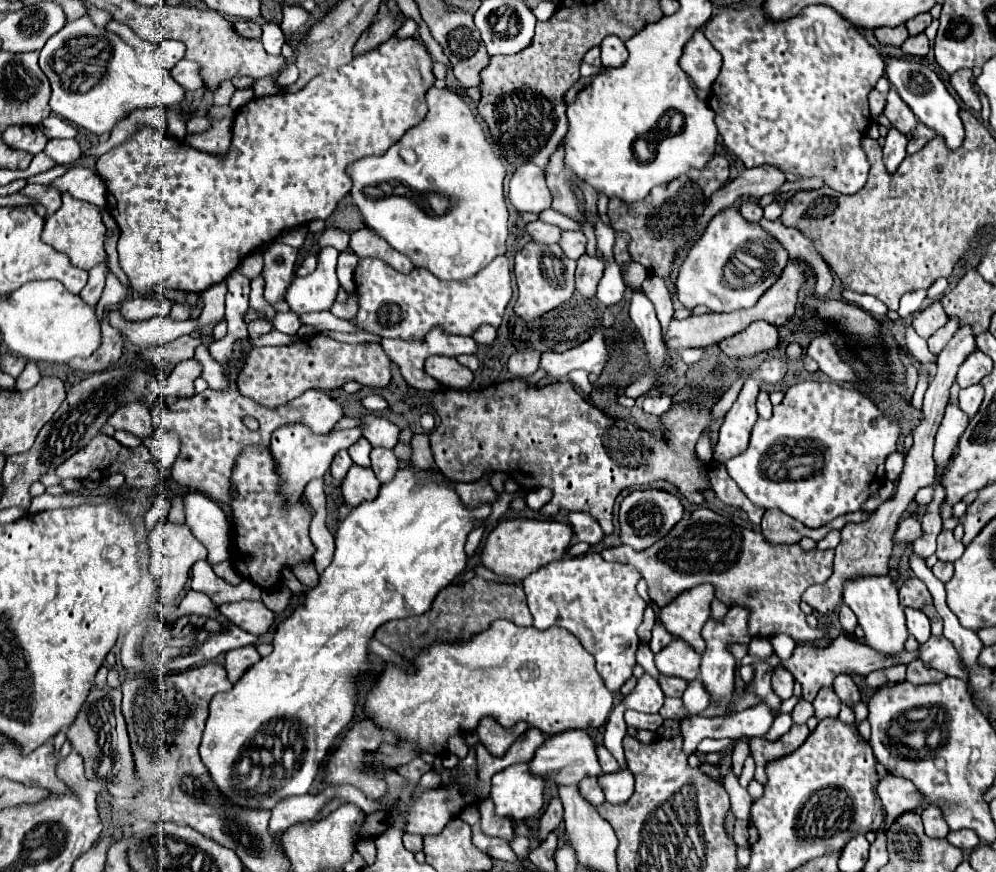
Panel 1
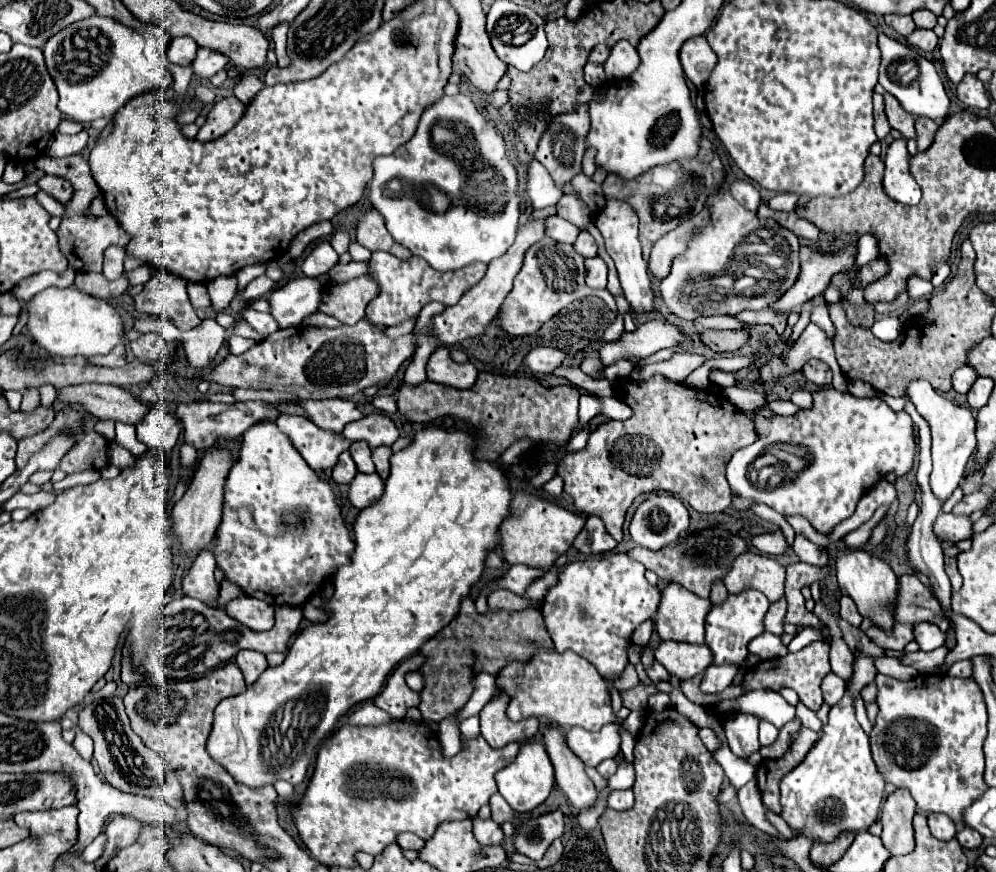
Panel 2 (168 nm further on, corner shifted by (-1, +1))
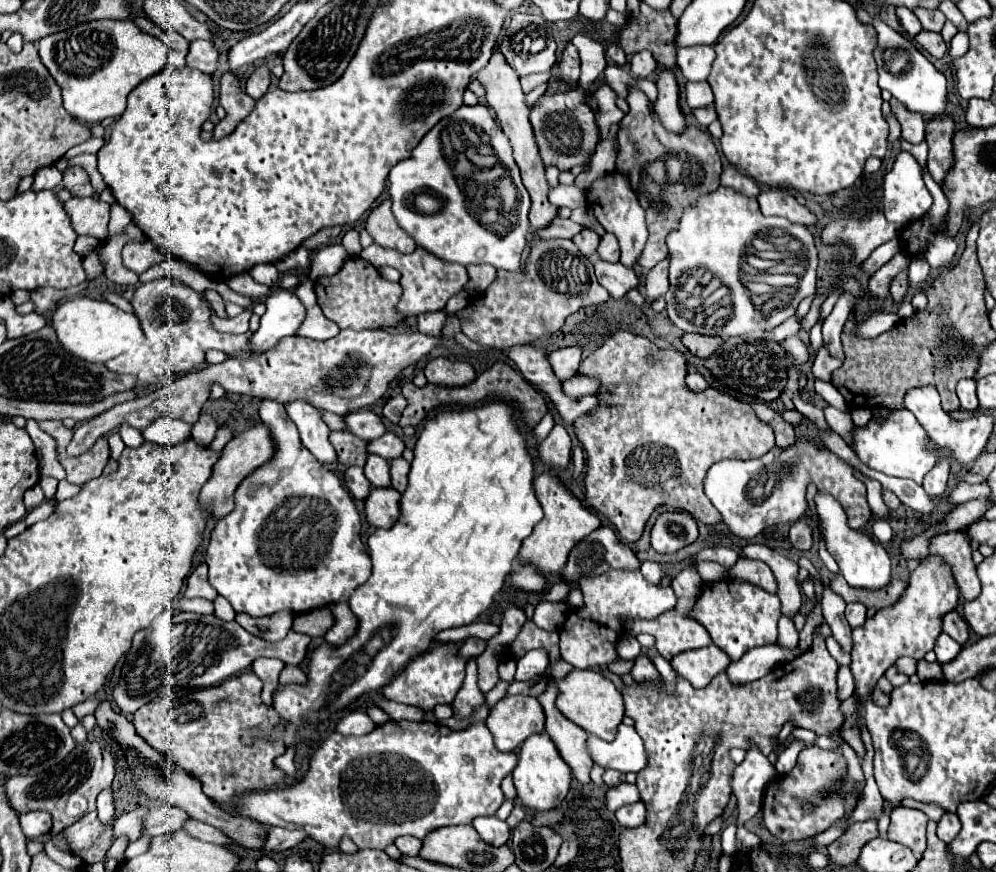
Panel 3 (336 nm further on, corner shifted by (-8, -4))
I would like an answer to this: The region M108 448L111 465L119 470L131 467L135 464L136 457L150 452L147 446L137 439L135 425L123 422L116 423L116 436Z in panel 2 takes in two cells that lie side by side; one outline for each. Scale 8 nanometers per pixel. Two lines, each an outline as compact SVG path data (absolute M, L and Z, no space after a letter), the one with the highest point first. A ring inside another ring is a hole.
M123 422L116 423L114 442L129 450L135 457L150 452L147 446L137 439L135 425L123 424Z
M111 441L108 448L110 463L119 468L119 470L123 470L135 464L136 457L133 456L129 450L117 444L117 442Z

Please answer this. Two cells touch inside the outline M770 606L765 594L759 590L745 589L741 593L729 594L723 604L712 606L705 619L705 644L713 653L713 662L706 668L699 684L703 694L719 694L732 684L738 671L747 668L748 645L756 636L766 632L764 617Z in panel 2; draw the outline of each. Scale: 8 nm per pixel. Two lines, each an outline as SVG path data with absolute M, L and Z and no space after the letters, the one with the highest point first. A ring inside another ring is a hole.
M745 589L741 593L729 594L723 604L711 607L705 619L705 644L713 653L713 664L732 664L741 667L750 653L750 641L766 632L764 617L769 606L770 602L765 594L759 590Z
M746 661L742 662L741 667L734 666L732 664L715 665L711 663L706 668L702 675L702 679L699 684L699 691L703 694L719 694L726 690L732 684L733 678L735 678L738 671L741 668L747 668Z

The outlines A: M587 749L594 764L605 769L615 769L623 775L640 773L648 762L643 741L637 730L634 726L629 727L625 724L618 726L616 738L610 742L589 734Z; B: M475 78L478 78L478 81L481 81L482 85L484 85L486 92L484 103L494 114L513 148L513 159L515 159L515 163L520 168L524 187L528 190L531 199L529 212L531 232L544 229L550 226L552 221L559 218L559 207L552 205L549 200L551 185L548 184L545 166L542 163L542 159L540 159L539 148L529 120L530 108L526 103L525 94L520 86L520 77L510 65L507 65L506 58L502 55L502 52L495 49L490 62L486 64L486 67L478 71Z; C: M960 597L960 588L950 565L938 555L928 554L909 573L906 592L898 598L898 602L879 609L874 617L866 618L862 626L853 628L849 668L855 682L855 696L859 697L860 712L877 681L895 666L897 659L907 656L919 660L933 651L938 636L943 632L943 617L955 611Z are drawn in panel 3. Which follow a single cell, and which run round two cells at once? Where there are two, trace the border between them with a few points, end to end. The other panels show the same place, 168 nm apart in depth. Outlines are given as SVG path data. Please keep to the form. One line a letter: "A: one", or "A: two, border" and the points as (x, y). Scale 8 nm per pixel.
A: one
B: one
C: one

